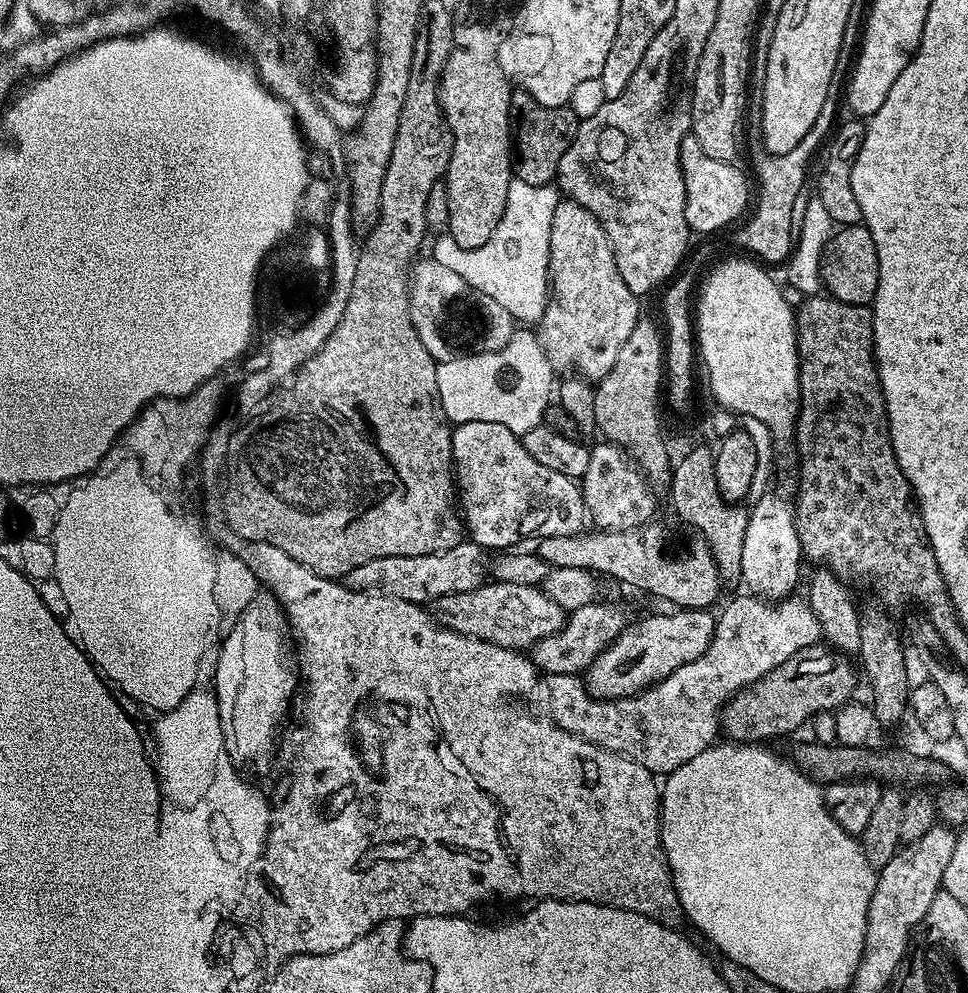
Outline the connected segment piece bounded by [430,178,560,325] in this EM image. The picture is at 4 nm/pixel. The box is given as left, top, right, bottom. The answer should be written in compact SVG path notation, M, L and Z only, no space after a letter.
M514 178L507 194L502 221L498 222L494 234L481 248L460 248L452 236L440 234L432 244L431 259L447 266L458 274L458 278L466 278L475 292L487 294L501 303L513 320L521 325L535 325L548 305L550 226L553 225L554 208L559 199L555 185L532 186Z

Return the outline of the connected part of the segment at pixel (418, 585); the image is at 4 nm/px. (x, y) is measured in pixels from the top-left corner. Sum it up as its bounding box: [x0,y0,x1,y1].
[342,542,490,606]

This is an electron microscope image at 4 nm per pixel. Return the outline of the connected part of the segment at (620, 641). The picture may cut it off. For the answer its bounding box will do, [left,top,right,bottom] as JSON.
[586,608,716,700]

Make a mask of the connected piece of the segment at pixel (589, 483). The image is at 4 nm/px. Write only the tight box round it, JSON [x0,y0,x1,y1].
[580,441,658,531]

